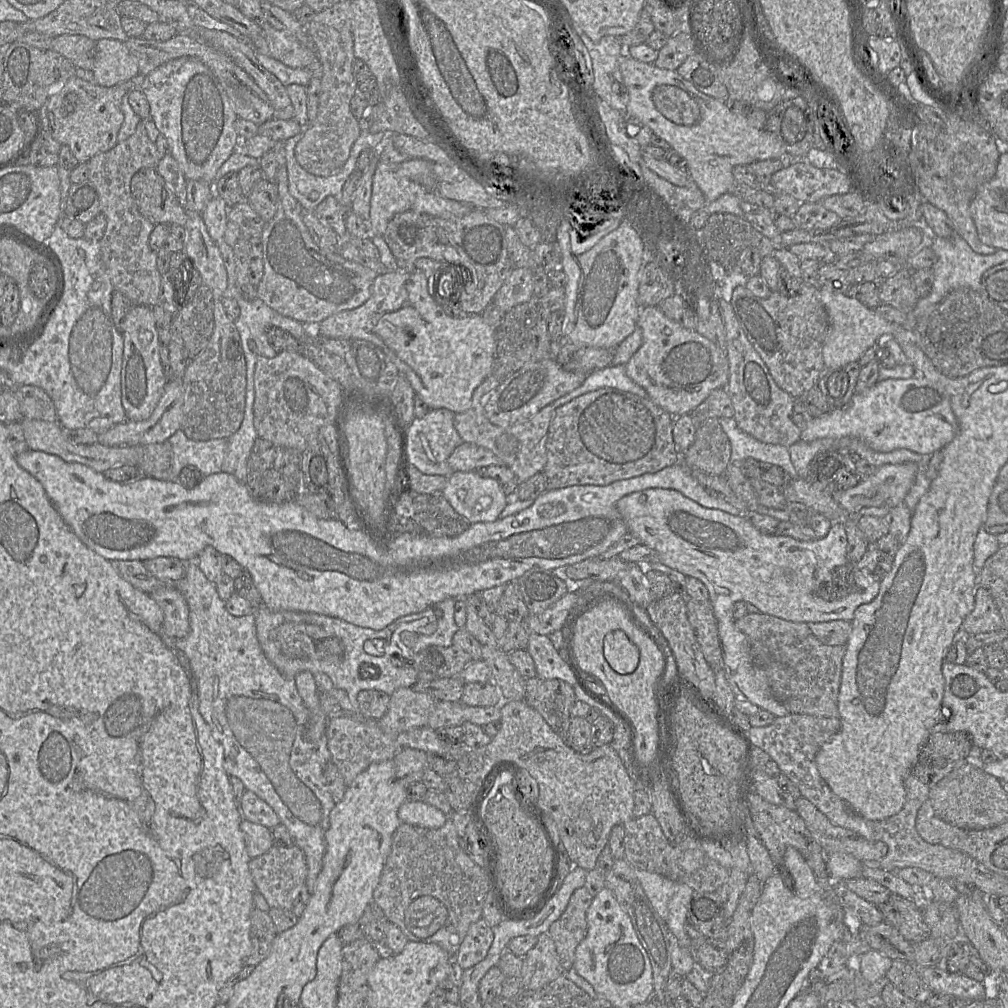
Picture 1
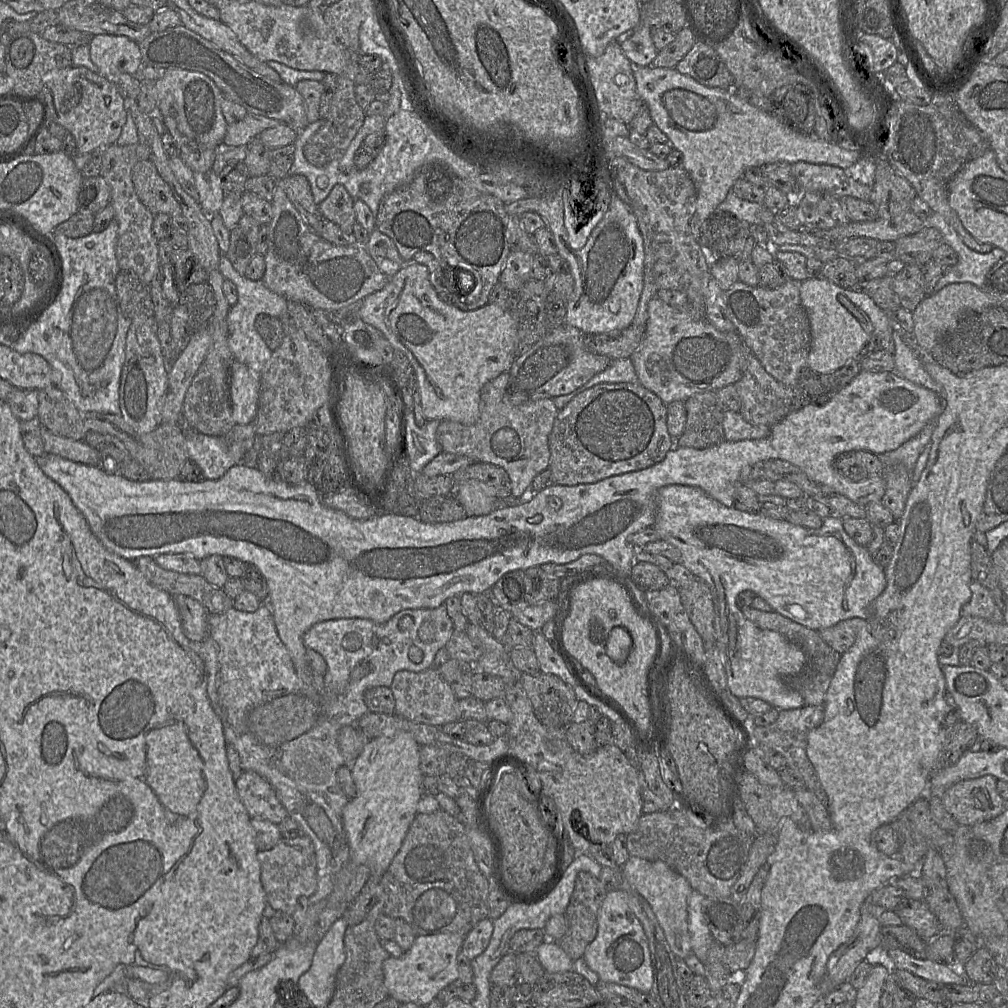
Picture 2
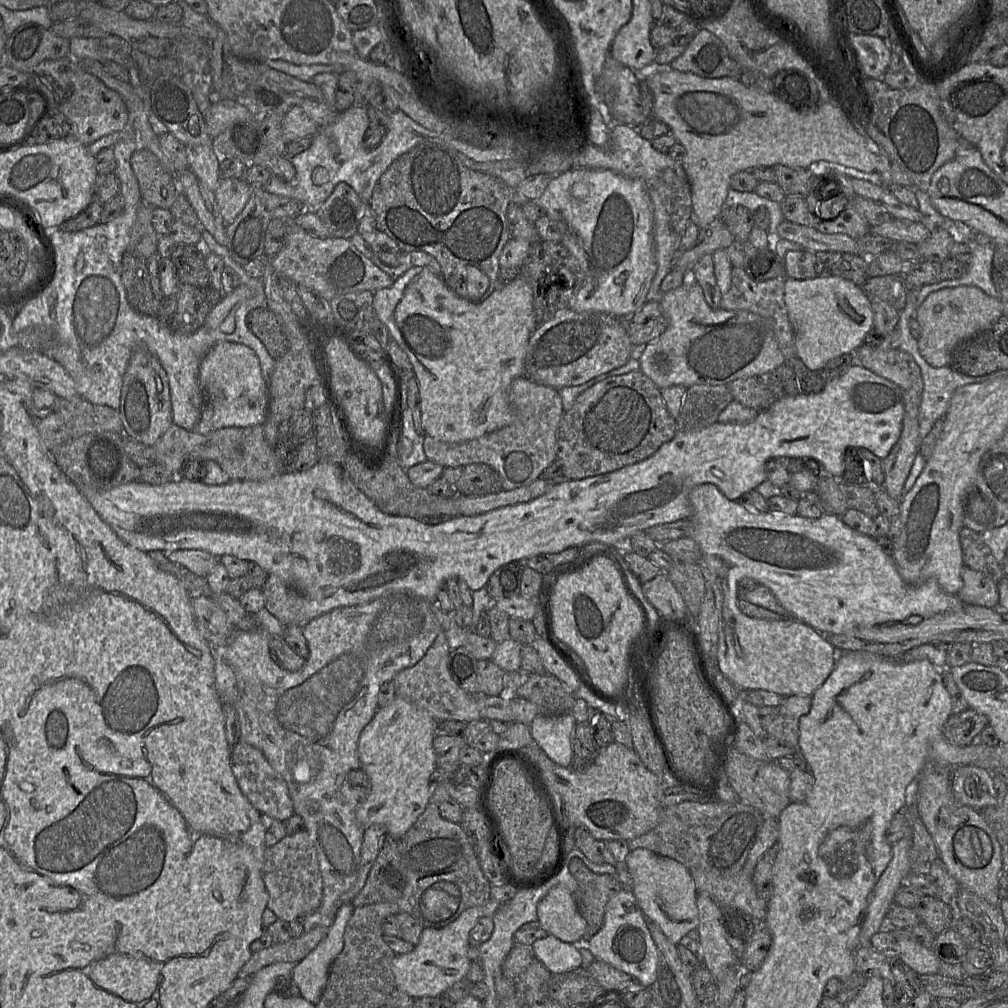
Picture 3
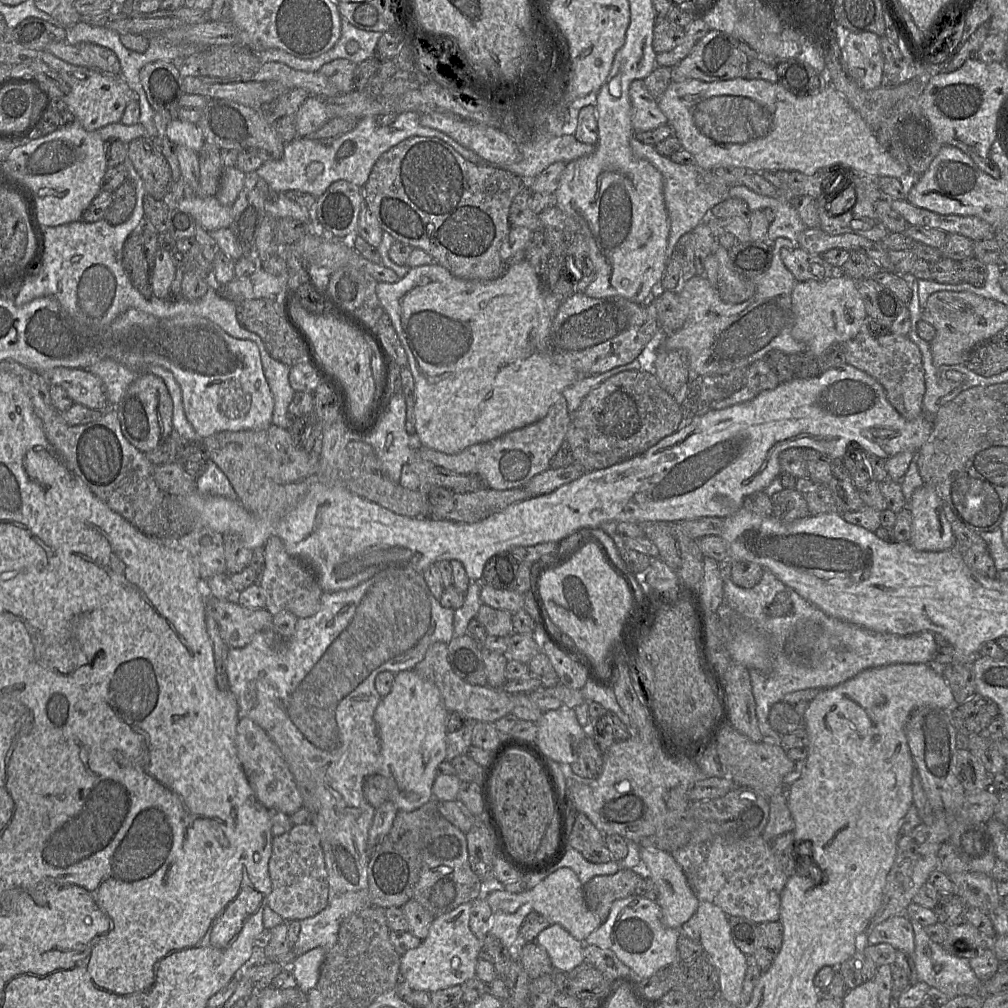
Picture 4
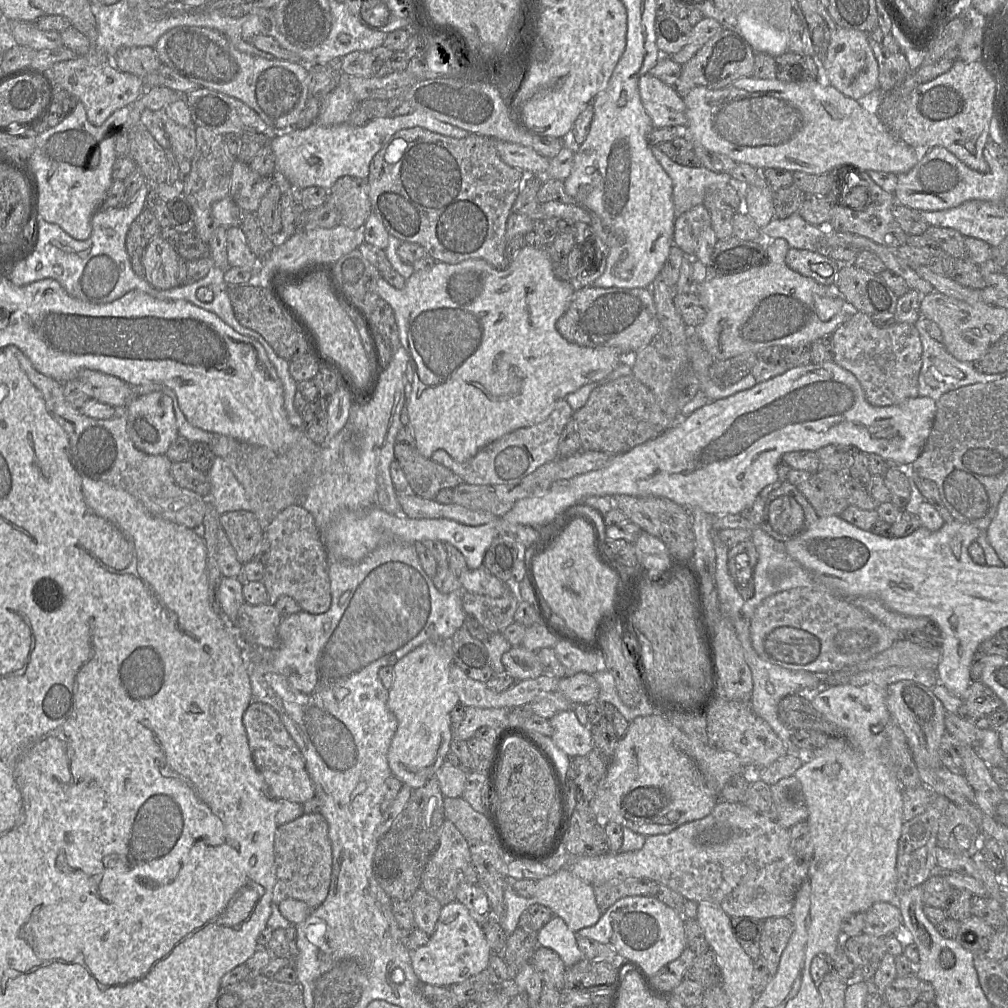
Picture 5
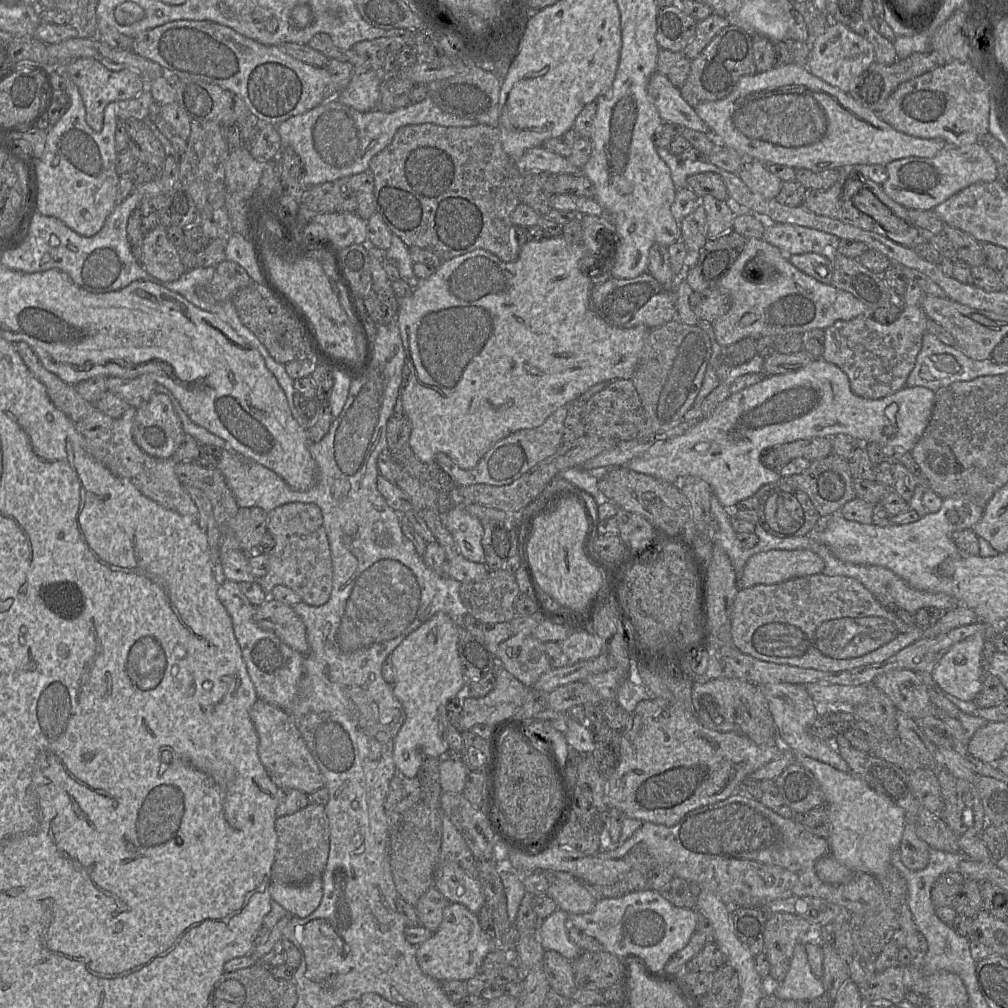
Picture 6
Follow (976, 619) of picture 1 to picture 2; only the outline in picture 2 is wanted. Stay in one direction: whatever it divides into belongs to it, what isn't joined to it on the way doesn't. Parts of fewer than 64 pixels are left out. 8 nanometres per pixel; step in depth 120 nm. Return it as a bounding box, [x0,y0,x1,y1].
[961,580,1004,623]

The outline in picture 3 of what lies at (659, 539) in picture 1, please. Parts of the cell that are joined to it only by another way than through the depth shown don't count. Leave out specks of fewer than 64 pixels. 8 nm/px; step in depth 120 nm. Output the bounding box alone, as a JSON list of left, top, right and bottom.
[689,484,965,697]

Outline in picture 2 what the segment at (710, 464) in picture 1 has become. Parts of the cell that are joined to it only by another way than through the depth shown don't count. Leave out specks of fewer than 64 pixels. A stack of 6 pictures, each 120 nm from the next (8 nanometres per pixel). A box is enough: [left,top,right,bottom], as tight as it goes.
[674,392,725,449]

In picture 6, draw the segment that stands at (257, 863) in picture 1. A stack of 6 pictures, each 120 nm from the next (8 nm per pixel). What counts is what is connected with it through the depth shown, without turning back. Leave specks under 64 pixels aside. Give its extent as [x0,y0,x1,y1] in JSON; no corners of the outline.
[271,804,329,885]

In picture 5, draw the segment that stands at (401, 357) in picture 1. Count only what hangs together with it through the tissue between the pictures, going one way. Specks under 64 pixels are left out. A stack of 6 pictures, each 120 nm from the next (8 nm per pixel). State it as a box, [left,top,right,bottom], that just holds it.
[377,245,627,462]

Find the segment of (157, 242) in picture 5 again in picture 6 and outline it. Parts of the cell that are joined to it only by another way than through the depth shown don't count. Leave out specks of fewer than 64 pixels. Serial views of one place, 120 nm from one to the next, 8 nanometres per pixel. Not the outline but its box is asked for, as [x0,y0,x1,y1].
[142,225,186,283]

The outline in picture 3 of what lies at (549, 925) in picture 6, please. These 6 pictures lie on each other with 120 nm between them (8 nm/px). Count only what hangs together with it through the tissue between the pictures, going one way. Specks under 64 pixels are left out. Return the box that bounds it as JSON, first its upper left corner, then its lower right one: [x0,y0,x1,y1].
[532,934,582,973]

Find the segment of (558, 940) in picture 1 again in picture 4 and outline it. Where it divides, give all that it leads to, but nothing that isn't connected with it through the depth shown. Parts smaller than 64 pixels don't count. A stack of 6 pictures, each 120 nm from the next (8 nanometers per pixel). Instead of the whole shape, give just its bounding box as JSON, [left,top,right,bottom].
[583,864,645,923]

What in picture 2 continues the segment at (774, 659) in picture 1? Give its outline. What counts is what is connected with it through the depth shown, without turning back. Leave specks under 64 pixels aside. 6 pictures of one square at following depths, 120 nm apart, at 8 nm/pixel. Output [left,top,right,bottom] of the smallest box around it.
[741,606,841,705]

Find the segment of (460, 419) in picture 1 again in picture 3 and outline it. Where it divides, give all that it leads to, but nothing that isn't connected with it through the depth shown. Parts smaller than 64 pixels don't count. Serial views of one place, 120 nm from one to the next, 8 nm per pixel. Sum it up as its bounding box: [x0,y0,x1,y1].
[423,377,565,491]

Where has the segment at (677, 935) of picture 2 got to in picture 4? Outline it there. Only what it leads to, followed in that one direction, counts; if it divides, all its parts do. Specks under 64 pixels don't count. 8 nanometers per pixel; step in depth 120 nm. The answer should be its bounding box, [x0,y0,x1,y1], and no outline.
[640,847,699,929]

